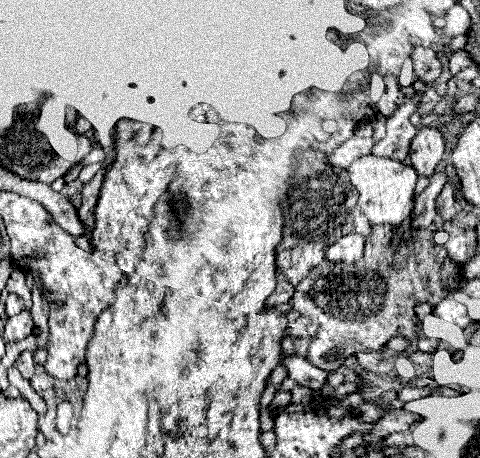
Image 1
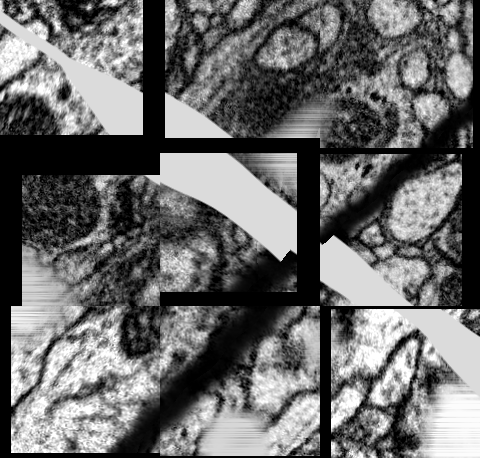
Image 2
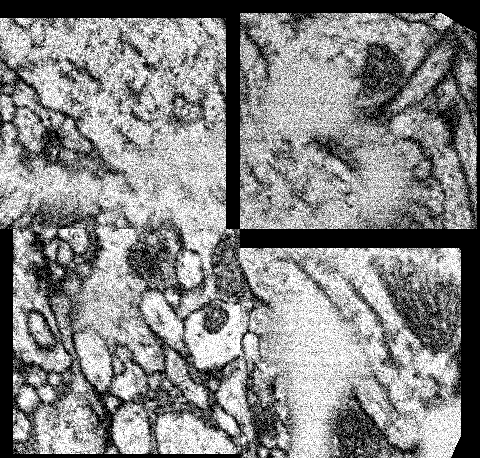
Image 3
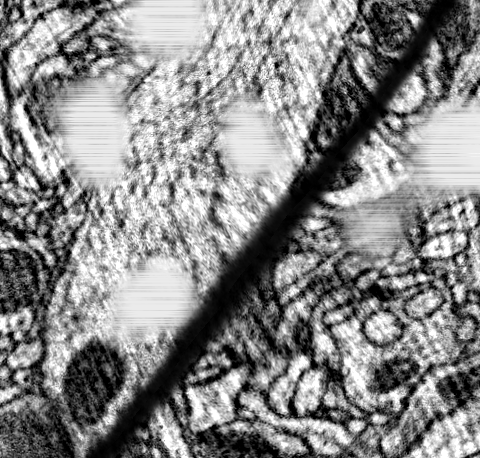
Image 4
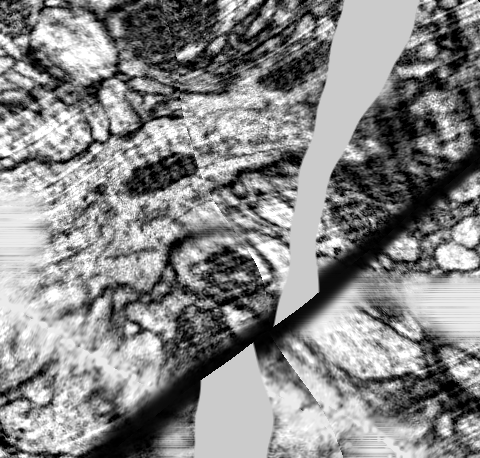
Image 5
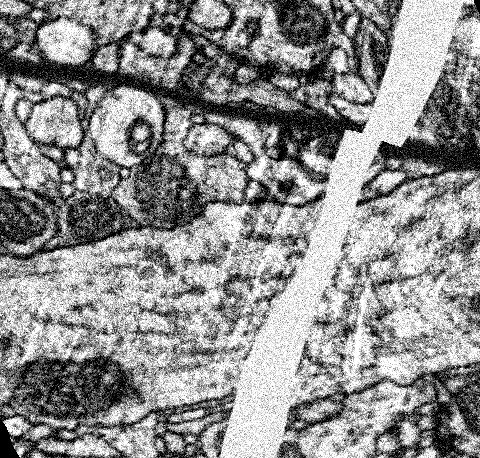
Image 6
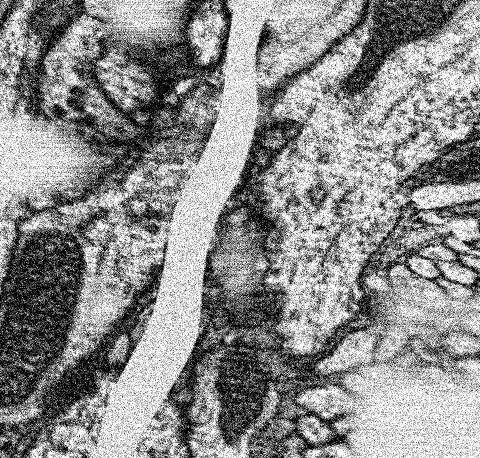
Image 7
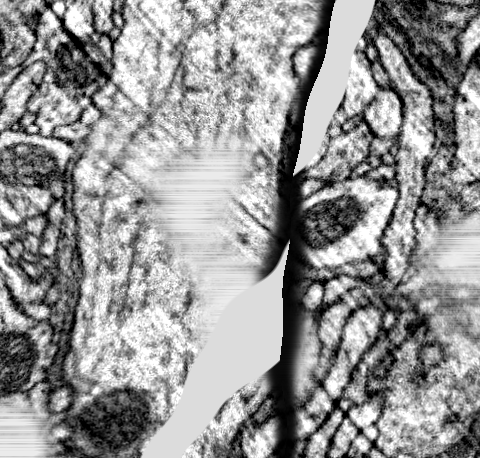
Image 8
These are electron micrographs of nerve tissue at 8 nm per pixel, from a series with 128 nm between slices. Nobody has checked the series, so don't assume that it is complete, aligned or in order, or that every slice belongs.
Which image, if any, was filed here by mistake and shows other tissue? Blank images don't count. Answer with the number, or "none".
7

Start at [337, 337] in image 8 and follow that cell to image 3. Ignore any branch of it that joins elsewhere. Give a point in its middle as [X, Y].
[70, 229]

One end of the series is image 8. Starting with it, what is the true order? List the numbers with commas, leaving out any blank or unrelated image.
8, 4, 6, 3, 1, 5, 2

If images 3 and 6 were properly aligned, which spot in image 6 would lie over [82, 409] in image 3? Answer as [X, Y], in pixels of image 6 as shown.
[137, 8]

